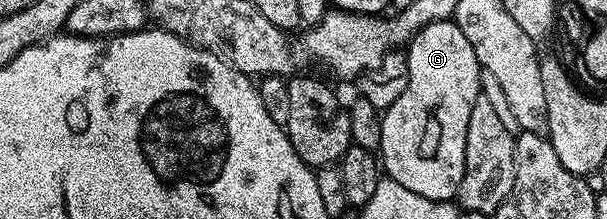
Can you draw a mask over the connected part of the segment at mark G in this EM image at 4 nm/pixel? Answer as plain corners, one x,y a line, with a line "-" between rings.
451,19
422,27
406,44
405,54
409,65
409,85
405,85
405,93
401,93
401,97
382,112
377,155
386,178
397,181
397,185
405,185
405,189
421,197
429,197
434,203
445,203
458,196
461,177
465,175
465,137
469,133
473,101
477,101
481,94
481,68
468,38

